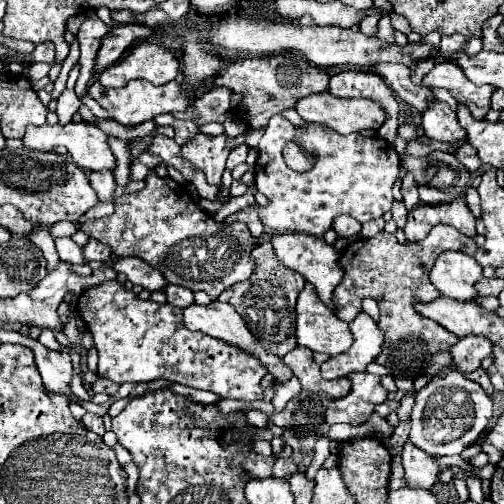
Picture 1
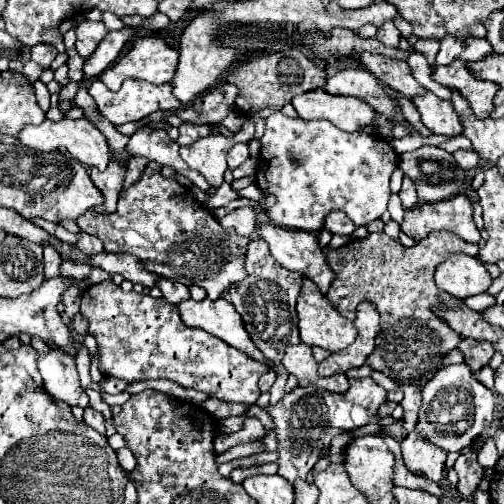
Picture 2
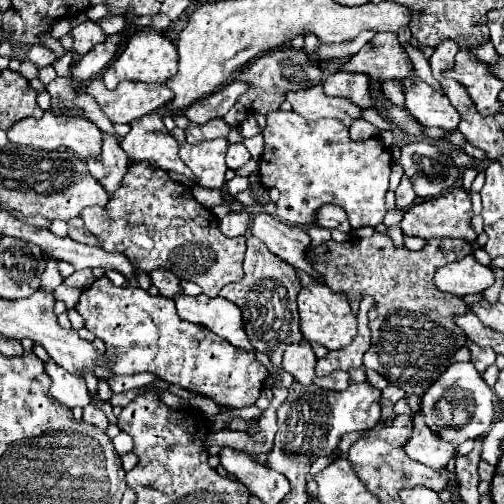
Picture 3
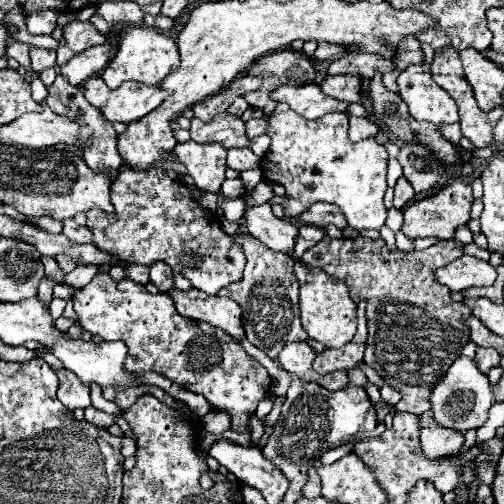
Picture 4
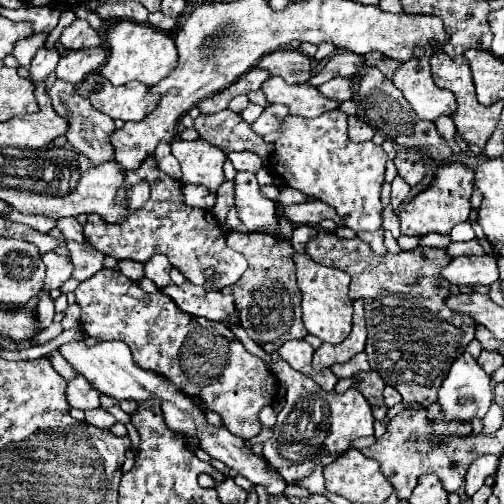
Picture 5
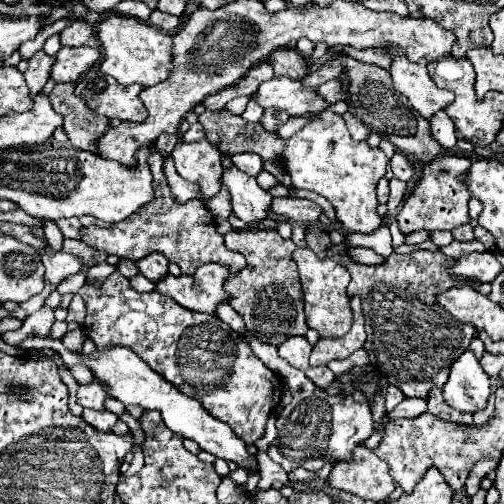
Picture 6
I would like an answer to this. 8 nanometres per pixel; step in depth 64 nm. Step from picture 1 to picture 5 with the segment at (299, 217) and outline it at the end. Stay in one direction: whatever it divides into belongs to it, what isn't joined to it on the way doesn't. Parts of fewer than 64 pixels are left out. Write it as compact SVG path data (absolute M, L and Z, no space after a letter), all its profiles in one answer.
M330 110L320 114L318 118L300 118L300 116L286 116L282 126L284 134L276 142L276 152L270 158L270 168L286 180L288 186L302 190L326 204L330 204L336 214L342 218L344 226L352 228L354 232L374 232L382 226L382 202L380 202L380 186L384 182L384 166L386 166L386 152L372 142L354 144L346 132L346 114L342 110Z

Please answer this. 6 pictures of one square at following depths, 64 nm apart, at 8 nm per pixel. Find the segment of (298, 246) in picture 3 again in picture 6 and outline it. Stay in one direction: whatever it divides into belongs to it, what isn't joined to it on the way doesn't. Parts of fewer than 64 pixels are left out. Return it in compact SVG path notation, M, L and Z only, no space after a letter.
M234 164L222 172L222 186L230 192L232 212L244 222L260 222L268 214L272 196L262 190L254 176L238 170Z

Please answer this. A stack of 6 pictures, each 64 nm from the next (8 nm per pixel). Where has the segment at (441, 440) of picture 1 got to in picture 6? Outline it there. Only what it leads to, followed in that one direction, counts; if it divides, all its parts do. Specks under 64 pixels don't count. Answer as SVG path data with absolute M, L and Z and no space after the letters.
M468 348L450 368L450 378L444 384L444 398L462 412L476 412L486 406L490 394L490 376Z

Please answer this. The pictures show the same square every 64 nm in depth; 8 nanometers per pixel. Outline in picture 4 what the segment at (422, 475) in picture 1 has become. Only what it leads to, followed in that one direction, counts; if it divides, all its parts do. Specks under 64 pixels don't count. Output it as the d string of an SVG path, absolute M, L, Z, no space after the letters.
M432 410L420 414L422 420L422 430L420 430L420 442L424 448L426 456L450 456L452 452L458 452L464 444L464 432L460 430L450 430L440 426L432 414Z

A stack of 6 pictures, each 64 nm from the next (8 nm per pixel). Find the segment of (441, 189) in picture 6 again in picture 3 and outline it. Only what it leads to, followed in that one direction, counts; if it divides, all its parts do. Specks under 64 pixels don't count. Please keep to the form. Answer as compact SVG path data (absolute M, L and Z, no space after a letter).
M450 188L446 194L432 198L432 204L412 204L408 210L404 210L404 218L402 218L402 232L404 236L418 236L418 238L464 238L468 242L476 240L474 230L470 228L470 220L472 220L472 208L468 208L468 200L470 200L470 192L466 192L464 188Z

